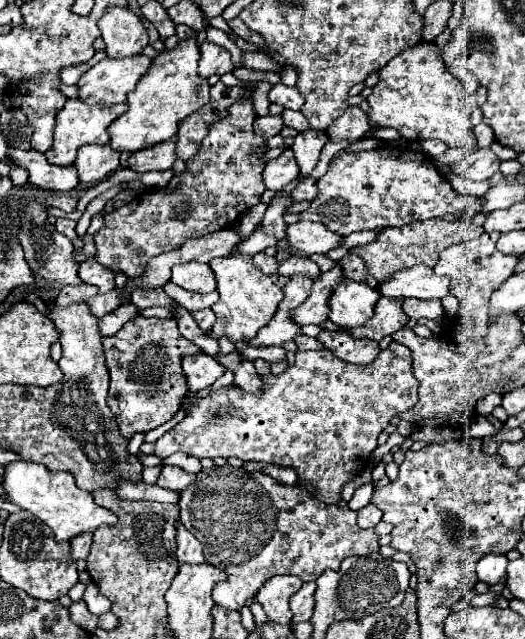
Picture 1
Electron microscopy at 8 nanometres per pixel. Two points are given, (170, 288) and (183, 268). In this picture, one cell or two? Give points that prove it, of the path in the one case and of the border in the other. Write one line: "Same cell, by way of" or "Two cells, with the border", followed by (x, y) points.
Two cells, with the border (170, 281), (174, 283), (174, 285), (177, 285), (177, 287), (186, 289), (186, 291), (189, 292), (206, 294), (217, 290)

